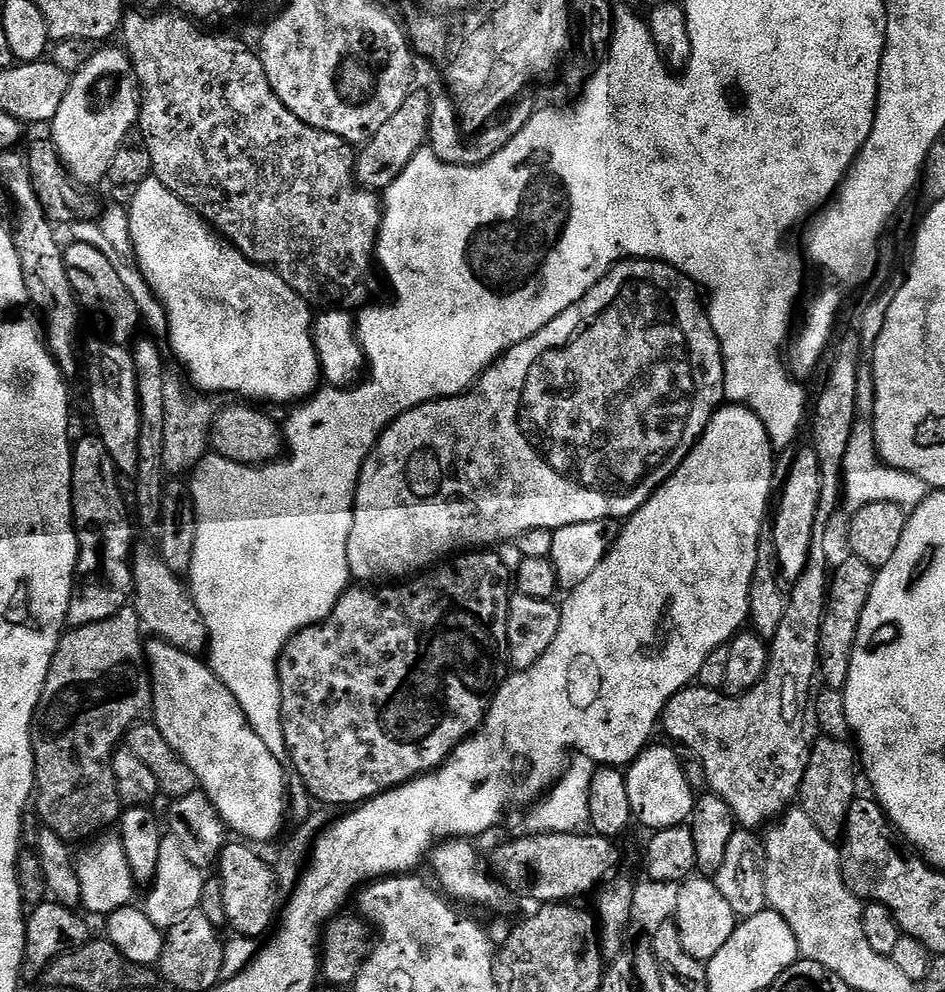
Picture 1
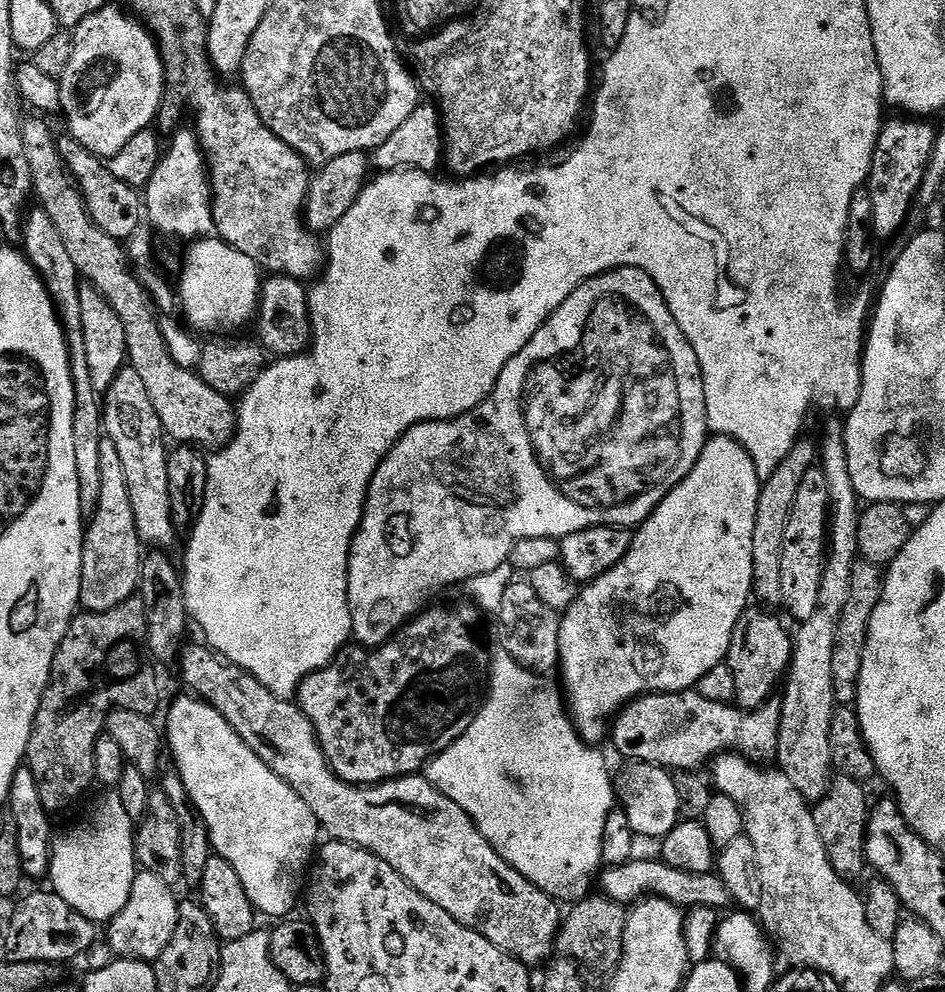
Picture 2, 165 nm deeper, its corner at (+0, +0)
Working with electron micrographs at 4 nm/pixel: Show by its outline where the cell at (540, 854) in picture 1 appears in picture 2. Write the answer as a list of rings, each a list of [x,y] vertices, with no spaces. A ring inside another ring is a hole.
[[[633,858],[627,860],[625,864],[614,864],[605,867],[599,873],[598,880],[602,887],[603,895],[610,900],[617,900],[619,904],[625,906],[635,905],[637,902],[649,896],[663,896],[665,900],[672,904],[681,906],[710,907],[717,910],[724,910],[729,903],[733,903],[734,897],[731,890],[724,884],[715,871],[704,874],[694,874],[686,870],[678,870],[674,866],[664,863],[663,859],[639,860]]]

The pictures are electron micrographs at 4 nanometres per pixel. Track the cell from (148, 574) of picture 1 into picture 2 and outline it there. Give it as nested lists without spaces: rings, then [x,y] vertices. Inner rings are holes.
[[[189,643],[181,651],[178,661],[178,669],[184,674],[185,682],[192,687],[189,689],[201,700],[213,704],[266,762],[266,766],[270,766],[274,774],[281,776],[302,797],[325,833],[332,832],[328,834],[335,839],[347,840],[349,844],[366,848],[382,858],[406,883],[430,898],[430,902],[442,906],[450,918],[482,934],[494,946],[521,960],[526,966],[540,964],[553,955],[562,923],[562,908],[560,912],[556,905],[559,903],[510,866],[481,834],[475,821],[457,802],[434,787],[427,775],[399,776],[396,780],[383,780],[380,784],[347,784],[328,763],[315,726],[300,709],[299,703],[271,692],[262,682],[258,682],[258,678],[251,676],[230,658],[213,650],[207,643],[199,643]]]

